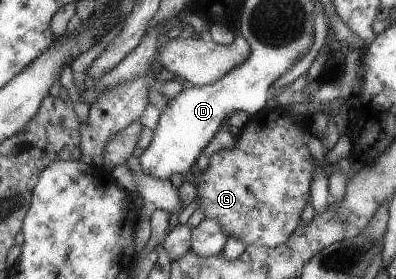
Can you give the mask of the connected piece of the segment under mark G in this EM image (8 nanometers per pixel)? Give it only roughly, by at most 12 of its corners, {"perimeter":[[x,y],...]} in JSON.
{"perimeter":[[249,116],[196,181],[227,237],[276,247],[310,201],[310,117]]}

